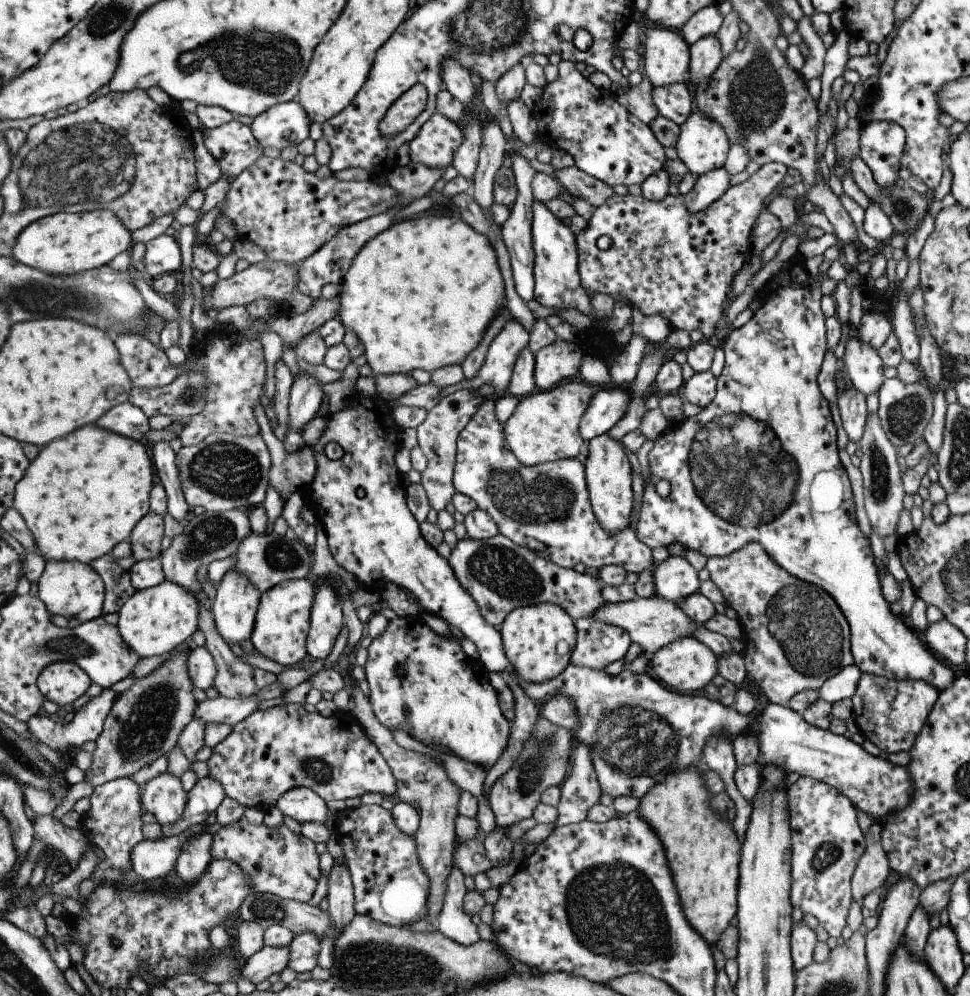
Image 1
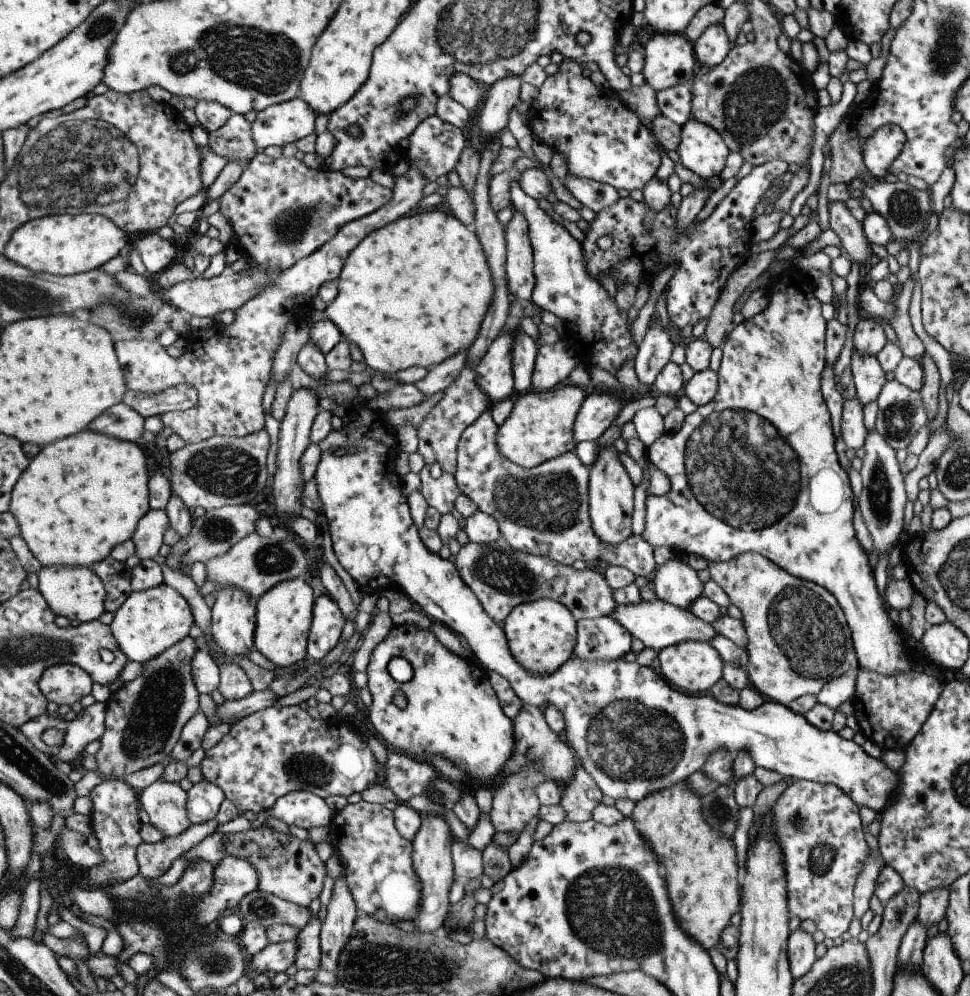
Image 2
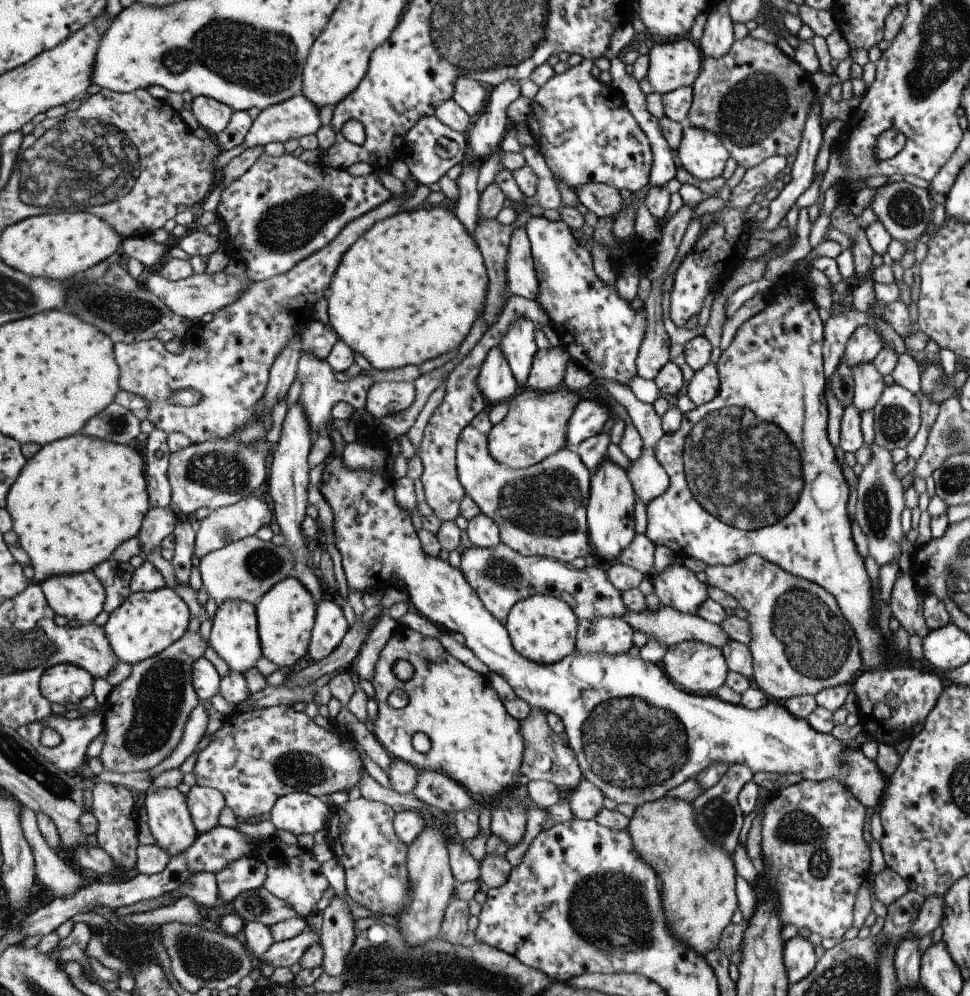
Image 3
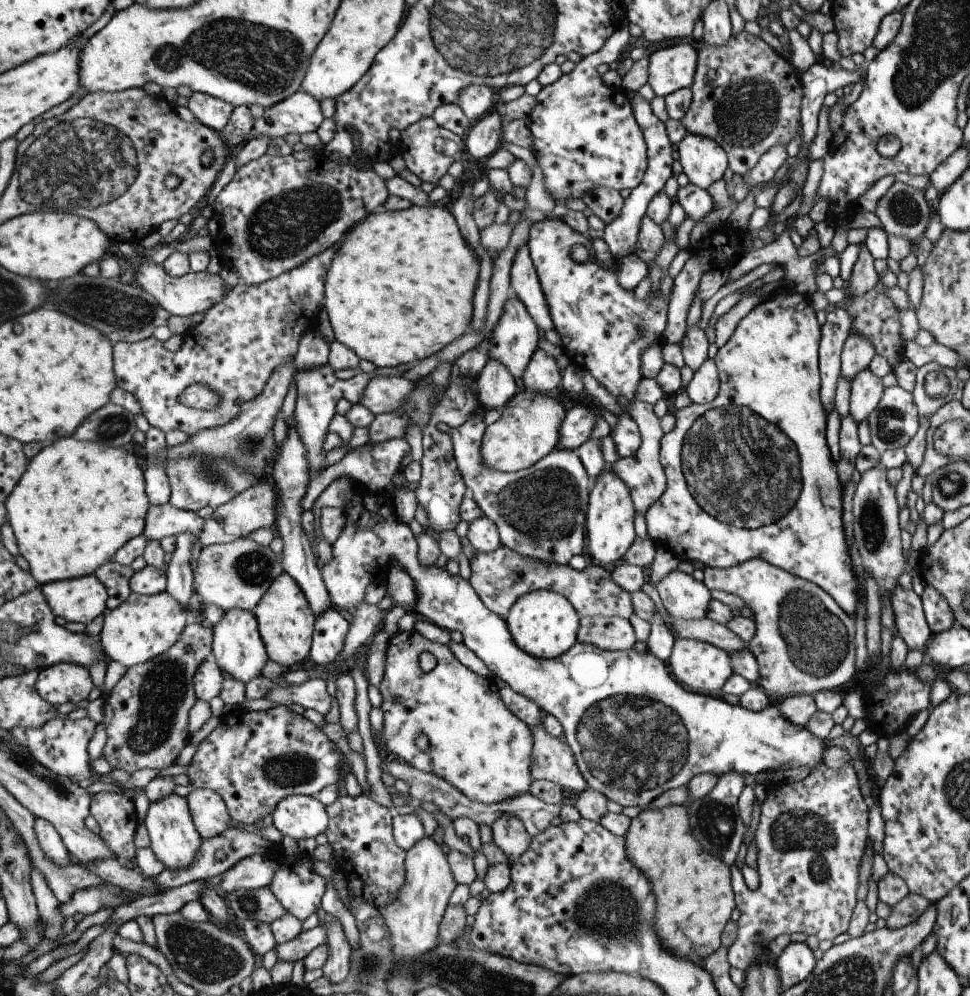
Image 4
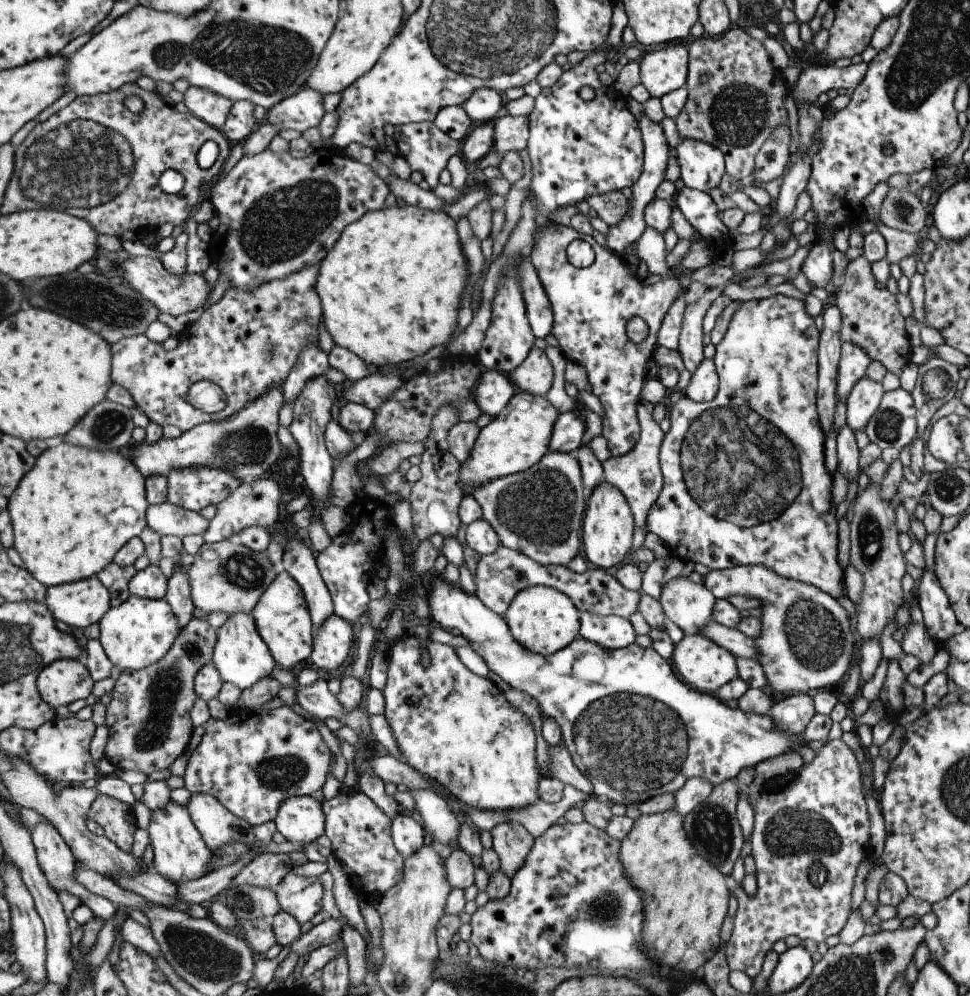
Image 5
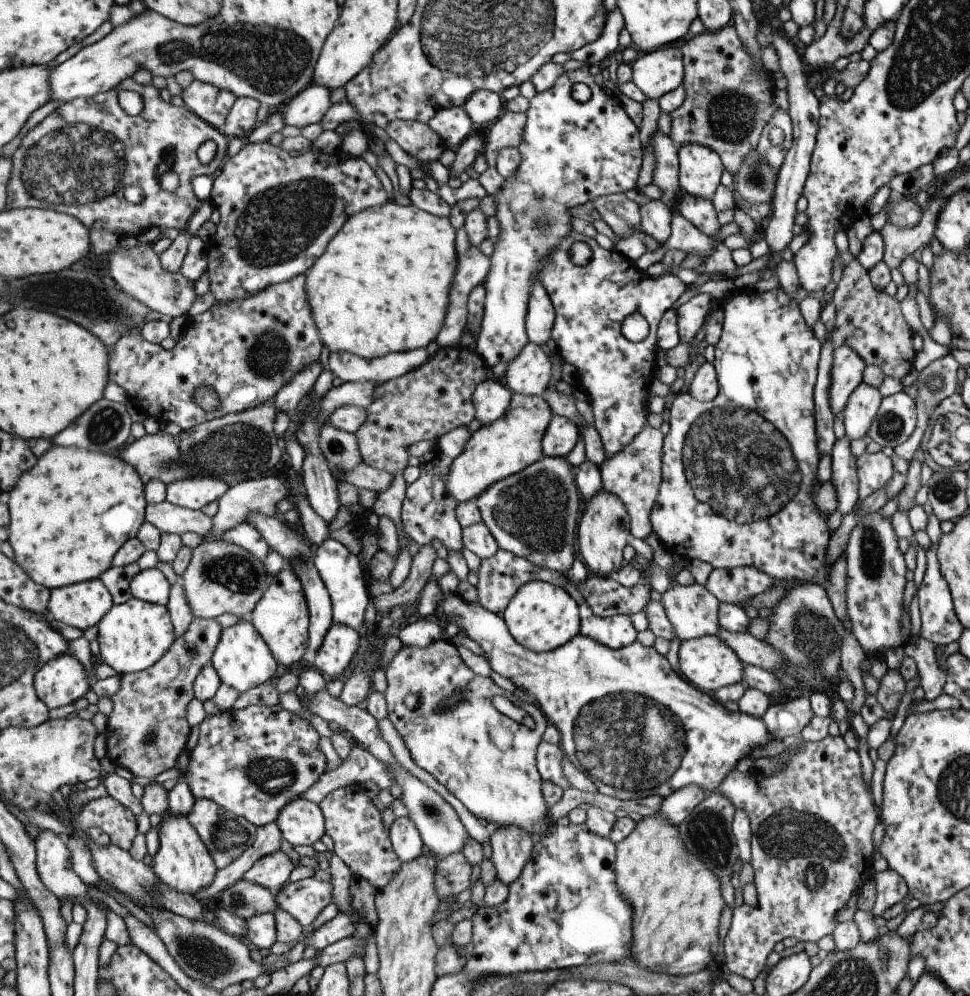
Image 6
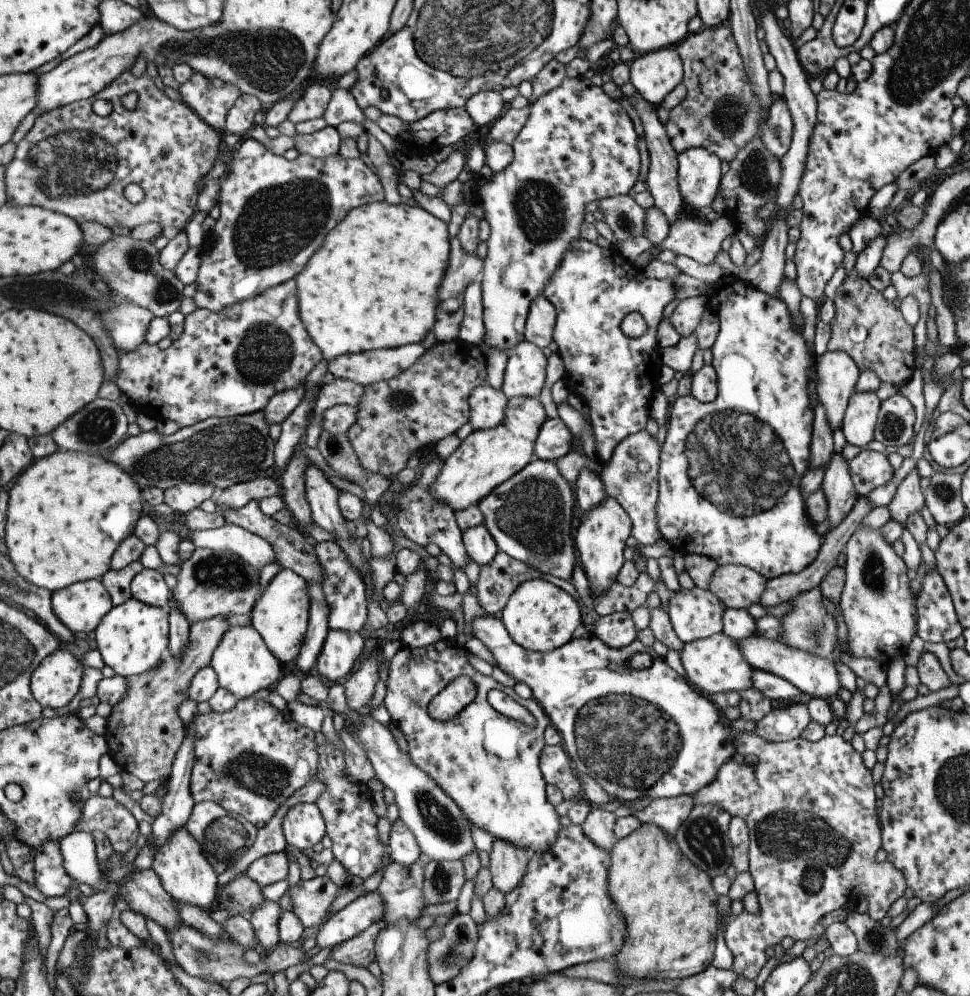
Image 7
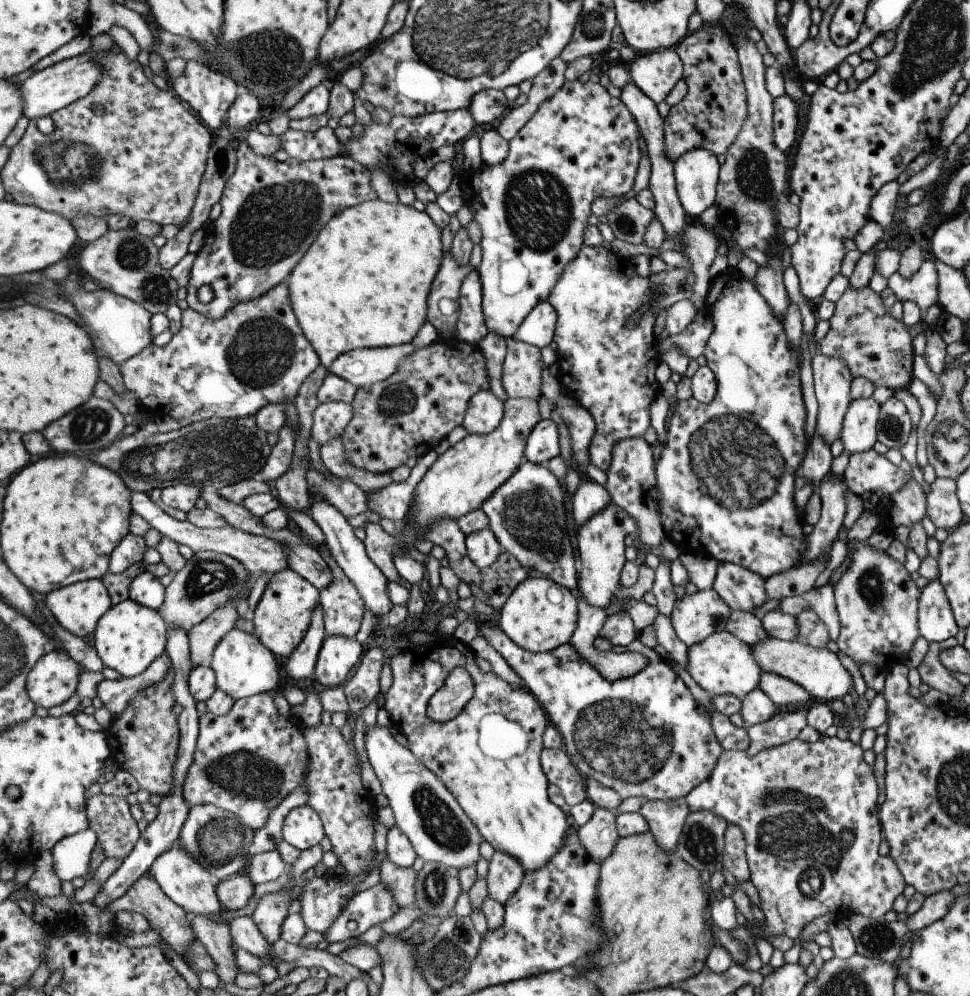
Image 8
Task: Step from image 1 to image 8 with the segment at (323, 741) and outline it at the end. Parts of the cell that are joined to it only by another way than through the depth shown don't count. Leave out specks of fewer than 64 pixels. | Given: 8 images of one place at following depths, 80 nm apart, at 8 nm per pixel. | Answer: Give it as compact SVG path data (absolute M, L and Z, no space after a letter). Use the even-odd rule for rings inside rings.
M263 693L237 700L227 715L215 716L208 711L200 718L200 734L193 764L183 782L183 796L187 806L213 804L235 814L255 832L267 825L273 810L301 787L308 773L309 750L303 731L277 709L272 693Z

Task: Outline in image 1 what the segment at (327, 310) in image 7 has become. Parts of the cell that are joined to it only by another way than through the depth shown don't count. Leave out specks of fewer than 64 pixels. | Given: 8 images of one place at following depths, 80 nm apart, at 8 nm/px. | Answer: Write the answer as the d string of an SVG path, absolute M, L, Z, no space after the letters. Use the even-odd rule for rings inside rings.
M429 214L416 220L405 220L392 223L383 232L374 236L357 254L349 274L339 287L340 316L347 330L354 330L365 343L367 358L377 375L409 373L411 370L426 370L431 372L441 367L451 366L457 369L464 358L472 352L484 337L490 323L496 318L504 302L504 282L497 266L497 257L486 236L475 232L457 214L443 216L443 214Z

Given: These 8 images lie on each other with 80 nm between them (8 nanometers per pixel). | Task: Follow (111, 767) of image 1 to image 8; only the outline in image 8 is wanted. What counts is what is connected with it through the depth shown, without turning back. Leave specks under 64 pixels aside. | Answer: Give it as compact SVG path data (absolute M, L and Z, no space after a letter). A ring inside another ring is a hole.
M229 602L190 632L190 654L194 668L210 663L215 648L234 630L239 617L235 602ZM171 666L165 680L141 690L131 706L114 718L113 726L105 733L111 758L118 769L129 772L143 790L161 799L169 796L175 786L176 764L181 754L180 722L174 709L177 703L173 696L173 682L175 668Z

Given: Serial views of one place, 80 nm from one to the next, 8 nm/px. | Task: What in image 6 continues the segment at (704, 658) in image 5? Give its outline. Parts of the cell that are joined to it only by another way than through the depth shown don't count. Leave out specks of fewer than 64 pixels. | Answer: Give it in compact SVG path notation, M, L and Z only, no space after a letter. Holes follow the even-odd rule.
M716 635L681 641L678 648L678 664L679 675L698 691L708 695L721 687L742 682L742 662L735 652L725 642L721 642Z

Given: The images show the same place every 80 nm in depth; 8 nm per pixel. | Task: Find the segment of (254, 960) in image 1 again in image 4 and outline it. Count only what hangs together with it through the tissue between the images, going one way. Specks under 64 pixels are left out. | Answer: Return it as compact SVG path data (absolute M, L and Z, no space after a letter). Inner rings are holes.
M323 925L303 932L291 942L278 944L275 948L279 960L285 962L297 962L309 956L313 950L327 944L329 932Z

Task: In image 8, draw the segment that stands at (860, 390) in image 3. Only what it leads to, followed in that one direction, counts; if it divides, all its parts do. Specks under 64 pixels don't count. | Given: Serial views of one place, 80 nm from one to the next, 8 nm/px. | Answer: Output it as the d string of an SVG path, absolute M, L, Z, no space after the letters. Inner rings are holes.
M871 397L849 402L840 431L843 449L849 454L861 454L872 449L878 437L879 408Z

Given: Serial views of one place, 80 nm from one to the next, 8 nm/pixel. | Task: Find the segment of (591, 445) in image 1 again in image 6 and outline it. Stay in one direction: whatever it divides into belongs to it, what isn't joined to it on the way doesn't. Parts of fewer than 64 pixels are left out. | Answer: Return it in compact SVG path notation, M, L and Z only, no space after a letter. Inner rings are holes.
M599 490L595 494L593 500L587 502L581 522L576 528L577 550L588 574L598 577L607 577L607 574L617 570L621 565L625 564L621 557L621 550L627 544L627 536L630 532L630 522L623 508L623 504L619 502L617 496L613 496L611 492Z

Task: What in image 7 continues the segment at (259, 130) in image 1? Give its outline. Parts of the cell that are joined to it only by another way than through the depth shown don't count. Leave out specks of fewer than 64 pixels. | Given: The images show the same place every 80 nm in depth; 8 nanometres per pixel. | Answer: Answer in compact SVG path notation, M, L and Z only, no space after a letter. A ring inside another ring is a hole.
M312 82L308 85L305 94L297 100L288 120L296 126L301 122L324 117L331 103L332 95L333 92L325 84Z

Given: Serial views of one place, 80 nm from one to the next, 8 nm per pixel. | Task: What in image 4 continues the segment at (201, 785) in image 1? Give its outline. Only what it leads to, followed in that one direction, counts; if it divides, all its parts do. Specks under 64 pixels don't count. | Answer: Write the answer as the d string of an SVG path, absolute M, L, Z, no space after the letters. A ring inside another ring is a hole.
M197 789L192 791L188 797L188 804L192 811L193 821L196 824L197 831L200 832L204 840L211 840L211 838L223 834L225 830L238 828L237 826L233 826L233 816L228 810L225 800L221 798L221 794L213 792L213 790Z

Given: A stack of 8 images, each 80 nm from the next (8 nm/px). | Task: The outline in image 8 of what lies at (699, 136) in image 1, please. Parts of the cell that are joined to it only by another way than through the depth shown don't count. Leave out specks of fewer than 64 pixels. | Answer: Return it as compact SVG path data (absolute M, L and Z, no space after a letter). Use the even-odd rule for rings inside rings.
M702 148L689 150L673 162L675 190L685 215L697 219L701 212L714 205L719 166L716 156Z

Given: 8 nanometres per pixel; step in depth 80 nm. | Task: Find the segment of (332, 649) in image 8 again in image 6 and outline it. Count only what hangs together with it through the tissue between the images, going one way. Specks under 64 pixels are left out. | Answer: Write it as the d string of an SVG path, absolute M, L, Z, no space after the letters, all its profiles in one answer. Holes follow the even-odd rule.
M334 622L315 655L314 668L332 678L341 676L351 664L359 644L360 631L350 626L337 626Z

